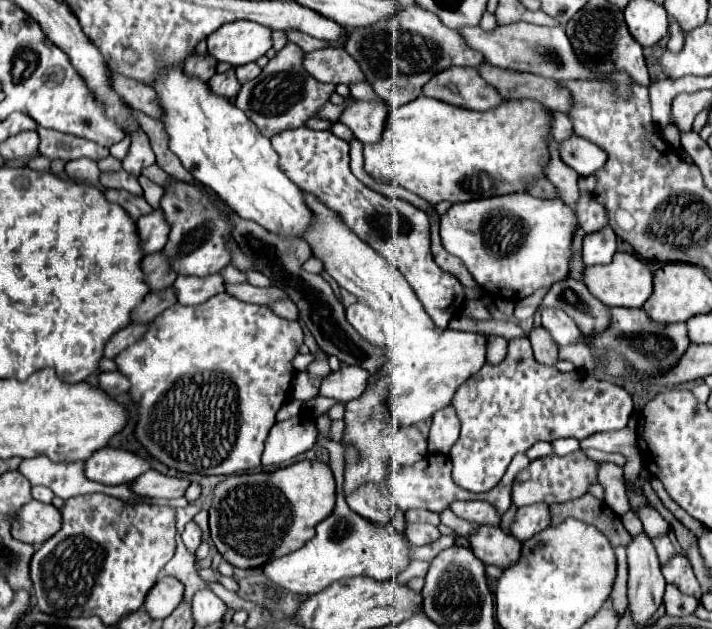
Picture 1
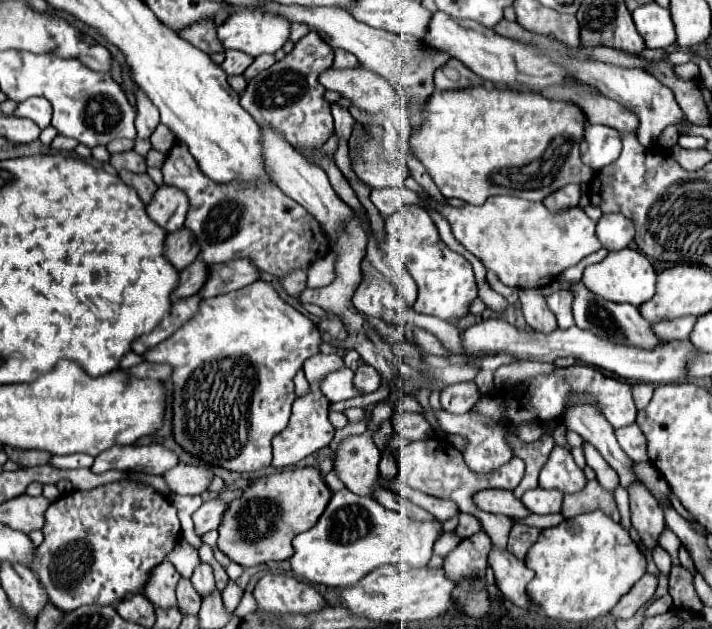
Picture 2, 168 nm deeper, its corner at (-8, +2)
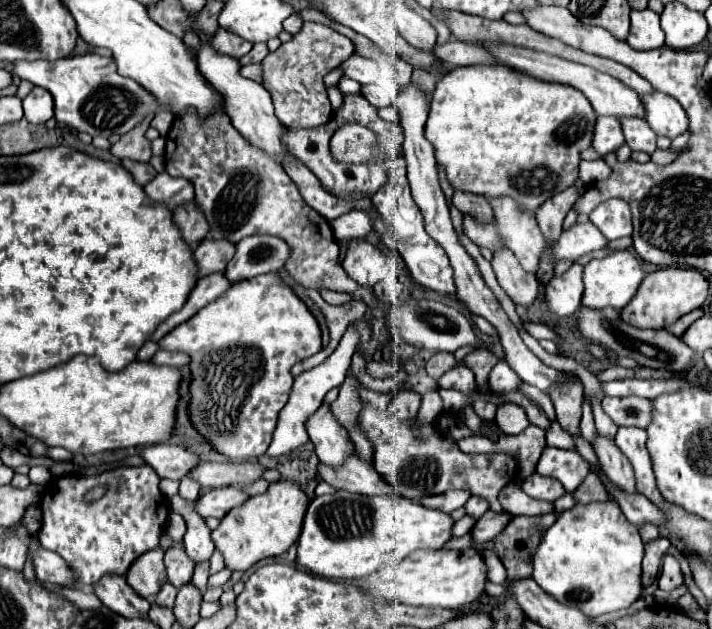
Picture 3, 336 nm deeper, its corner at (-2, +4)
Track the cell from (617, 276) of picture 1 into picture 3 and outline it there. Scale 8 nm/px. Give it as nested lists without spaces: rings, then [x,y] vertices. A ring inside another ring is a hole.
[[[614,251],[602,259],[592,259],[584,267],[584,295],[582,305],[586,307],[620,307],[624,309],[634,295],[638,293],[638,287],[644,279],[644,271],[632,251]]]

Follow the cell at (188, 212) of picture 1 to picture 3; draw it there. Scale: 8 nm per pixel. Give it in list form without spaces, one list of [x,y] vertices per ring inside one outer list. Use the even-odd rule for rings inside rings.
[[[194,115],[176,119],[166,135],[164,167],[168,175],[192,181],[196,191],[194,201],[210,225],[208,239],[238,243],[250,235],[278,237],[290,247],[284,269],[296,283],[312,289],[324,287],[348,293],[354,301],[364,301],[368,309],[376,309],[378,301],[372,291],[358,287],[340,267],[340,249],[330,223],[306,205],[294,181],[284,171],[278,171],[262,151],[246,147],[246,139],[234,131],[230,119],[214,119],[214,123],[198,123]]]

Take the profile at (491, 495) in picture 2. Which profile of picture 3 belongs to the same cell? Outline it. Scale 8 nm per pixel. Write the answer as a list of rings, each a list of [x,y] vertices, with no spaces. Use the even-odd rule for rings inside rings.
[[[510,481],[502,487],[502,495],[506,497],[506,511],[510,515],[542,515],[552,511],[552,503],[542,503],[538,499],[530,499],[518,483]]]

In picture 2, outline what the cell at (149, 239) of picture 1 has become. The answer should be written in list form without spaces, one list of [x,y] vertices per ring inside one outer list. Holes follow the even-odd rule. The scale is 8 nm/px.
[[[162,185],[154,193],[152,201],[146,205],[146,213],[168,233],[172,233],[184,225],[186,211],[188,211],[186,193],[172,185]]]

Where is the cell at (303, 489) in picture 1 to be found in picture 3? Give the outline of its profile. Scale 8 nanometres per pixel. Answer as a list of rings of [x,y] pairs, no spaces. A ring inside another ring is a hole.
[[[280,479],[270,483],[266,493],[254,495],[244,505],[230,509],[222,517],[220,525],[212,531],[212,541],[216,549],[224,555],[226,567],[230,567],[232,571],[246,571],[266,557],[286,553],[300,535],[308,505],[310,497],[298,483]]]

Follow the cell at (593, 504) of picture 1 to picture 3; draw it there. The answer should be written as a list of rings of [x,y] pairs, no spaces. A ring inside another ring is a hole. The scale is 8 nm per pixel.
[[[594,471],[588,473],[588,477],[584,479],[584,483],[572,495],[574,495],[574,501],[578,505],[586,505],[586,503],[606,501],[608,499],[608,491],[606,491],[606,487],[602,485],[600,477]]]

